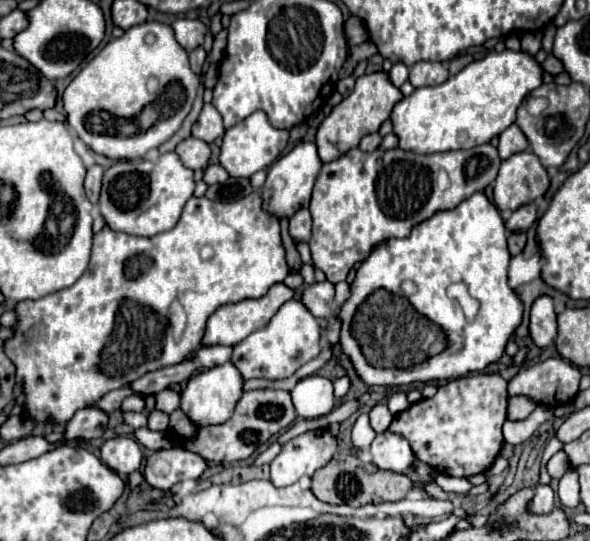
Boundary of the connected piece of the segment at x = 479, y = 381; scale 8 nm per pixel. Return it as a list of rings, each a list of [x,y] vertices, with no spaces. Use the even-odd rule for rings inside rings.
[[[497,373],[469,375],[439,387],[431,399],[421,399],[395,415],[389,431],[403,435],[419,461],[451,477],[485,473],[503,449],[503,423],[507,419],[507,381]]]

